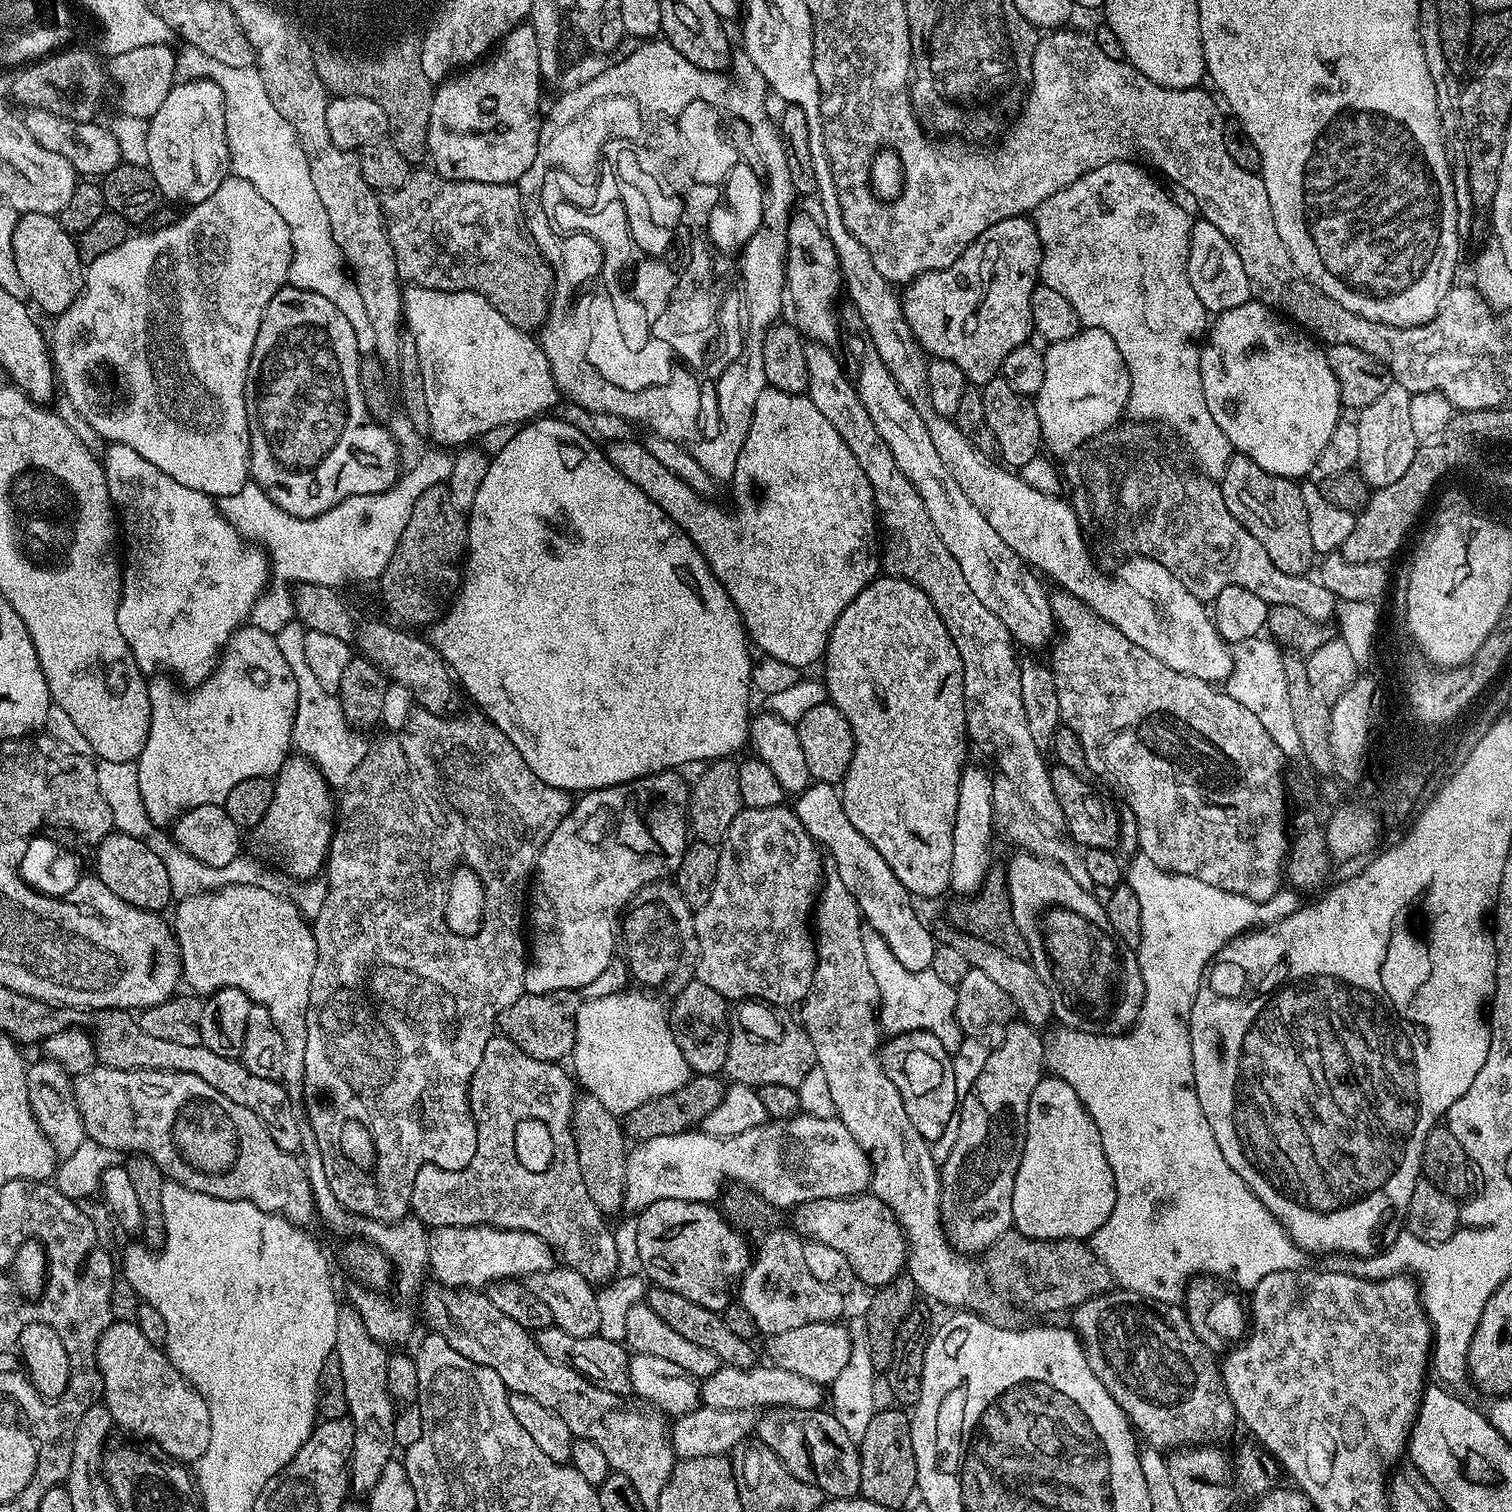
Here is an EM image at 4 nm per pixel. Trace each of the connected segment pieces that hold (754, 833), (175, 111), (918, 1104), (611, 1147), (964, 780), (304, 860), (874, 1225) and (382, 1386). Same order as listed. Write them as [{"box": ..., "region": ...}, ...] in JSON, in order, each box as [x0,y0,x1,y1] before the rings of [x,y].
[{"box":[694,807,818,1006],"region":[[[741,807],[718,847],[718,874],[710,898],[706,898],[706,906],[694,912],[700,947],[695,979],[710,986],[710,990],[718,990],[729,1002],[763,1000],[773,1006],[799,1005],[807,998],[816,973],[816,946],[810,935],[810,917],[818,892],[814,841],[804,832],[791,807]]]},{"box":[146,80,230,206],"region":[[[180,80],[173,83],[170,94],[166,94],[162,106],[158,106],[158,114],[148,121],[146,146],[150,149],[147,169],[156,179],[156,187],[165,201],[181,200],[184,206],[191,206],[210,198],[230,172],[224,95],[219,86],[213,80]]]},{"box":[880,1032,958,1142],"region":[[[901,1032],[883,1041],[880,1050],[880,1061],[898,1094],[902,1094],[902,1106],[906,1106],[906,1115],[910,1122],[914,1122],[914,1130],[922,1134],[922,1138],[929,1142],[937,1142],[944,1136],[944,1131],[949,1131],[954,1117],[958,1112],[958,1097],[954,1090],[954,1066],[952,1053],[942,1046],[938,1038],[929,1032]]]},{"box":[572,1094,626,1214],"region":[[[587,1094],[577,1095],[576,1102],[572,1106],[572,1132],[576,1135],[576,1149],[578,1150],[578,1166],[582,1170],[582,1182],[586,1182],[586,1194],[590,1194],[590,1202],[598,1206],[602,1214],[621,1211],[624,1208],[624,1174],[626,1159],[626,1148],[624,1142],[626,1135],[621,1121],[598,1098]]]},{"box":[949,764,995,896],"region":[[[972,764],[965,765],[965,768],[960,774],[959,790],[958,790],[958,805],[955,810],[954,820],[954,845],[953,853],[950,862],[950,884],[949,889],[954,893],[966,894],[962,896],[975,895],[980,888],[983,887],[984,879],[988,871],[993,867],[992,848],[990,840],[994,838],[995,829],[993,825],[993,792],[994,783],[992,776],[978,766]]]},{"box":[256,756,334,880],"region":[[[292,756],[280,768],[274,786],[272,802],[256,834],[268,845],[286,852],[291,862],[290,872],[298,880],[315,879],[325,867],[334,831],[334,798],[330,796],[330,785],[307,757]]]},{"box":[791,1194,908,1289],"region":[[[871,1194],[822,1198],[798,1204],[791,1209],[791,1227],[805,1241],[816,1240],[820,1244],[838,1250],[854,1270],[859,1283],[869,1284],[869,1289],[881,1288],[905,1271],[908,1262],[908,1240],[896,1215]]]},{"box":[335,1306,398,1494],"region":[[[351,1306],[341,1307],[338,1314],[335,1356],[342,1366],[342,1382],[346,1386],[347,1417],[354,1426],[354,1450],[350,1465],[350,1488],[353,1493],[366,1494],[378,1482],[386,1462],[394,1458],[392,1451],[398,1445],[394,1438],[394,1422],[397,1411],[392,1408],[394,1397],[388,1390],[386,1362],[389,1353],[366,1330],[362,1318]]]}]

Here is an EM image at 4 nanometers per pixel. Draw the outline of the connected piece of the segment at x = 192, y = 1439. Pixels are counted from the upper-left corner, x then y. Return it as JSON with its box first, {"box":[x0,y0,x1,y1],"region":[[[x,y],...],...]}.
{"box":[96,1321,210,1461],"region":[[[115,1321],[108,1325],[96,1343],[96,1365],[104,1383],[102,1403],[110,1410],[117,1429],[125,1428],[136,1435],[133,1437],[151,1442],[173,1461],[199,1460],[206,1446],[210,1446],[210,1410],[202,1394],[198,1394],[192,1383],[169,1362],[167,1351],[161,1345],[152,1344],[135,1322]]]}

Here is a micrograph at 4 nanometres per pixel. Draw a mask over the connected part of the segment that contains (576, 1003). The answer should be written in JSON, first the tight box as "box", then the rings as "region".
{"box":[498,988,582,1062],"region":[[[563,988],[546,994],[525,994],[518,998],[498,1018],[498,1028],[505,1036],[509,1036],[530,1058],[539,1060],[550,1060],[553,1062],[564,1062],[571,1057],[572,1047],[576,1045],[576,1015],[582,1003],[582,996],[577,989]]]}

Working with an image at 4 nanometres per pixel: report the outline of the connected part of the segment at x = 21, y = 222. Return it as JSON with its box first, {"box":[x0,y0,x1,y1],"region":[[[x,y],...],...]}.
{"box":[14,212,86,317],"region":[[[25,212],[14,226],[14,266],[18,266],[18,278],[26,286],[28,300],[49,312],[49,317],[62,315],[84,289],[86,264],[78,254],[76,242],[77,237],[67,232],[56,216]]]}

